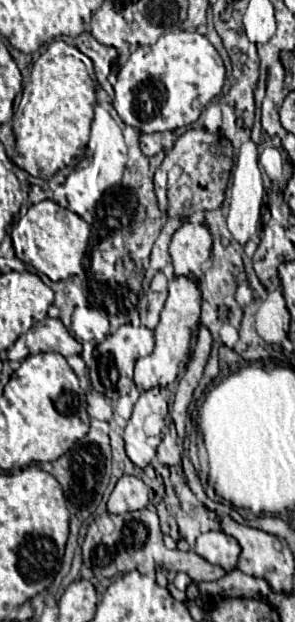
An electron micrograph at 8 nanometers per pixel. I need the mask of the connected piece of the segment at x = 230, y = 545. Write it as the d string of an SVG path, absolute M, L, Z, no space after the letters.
M209 531L197 537L193 551L209 563L221 565L223 569L233 571L237 565L239 543L233 537L225 535L223 531Z

